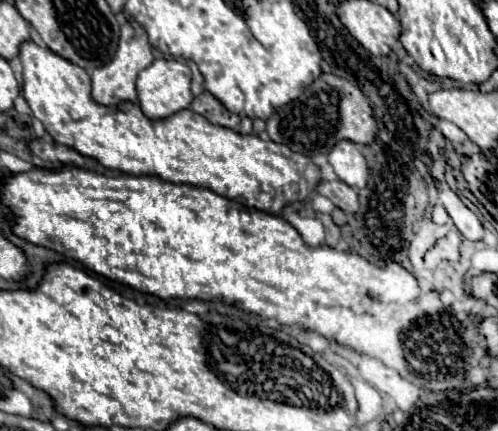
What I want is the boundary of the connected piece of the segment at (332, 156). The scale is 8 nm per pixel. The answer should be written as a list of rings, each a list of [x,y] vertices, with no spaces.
[[[340,140],[328,152],[328,162],[332,164],[336,176],[352,188],[364,188],[368,182],[368,166],[354,142]]]

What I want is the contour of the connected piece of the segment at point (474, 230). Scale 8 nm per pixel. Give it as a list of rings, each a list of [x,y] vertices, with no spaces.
[[[436,180],[436,190],[438,190],[438,198],[440,198],[442,206],[450,214],[456,228],[464,234],[464,238],[482,240],[482,222],[478,220],[478,216],[474,216],[474,212],[470,212],[464,206],[464,202],[458,198],[458,194],[454,190],[450,190],[444,182],[438,182],[438,180]]]

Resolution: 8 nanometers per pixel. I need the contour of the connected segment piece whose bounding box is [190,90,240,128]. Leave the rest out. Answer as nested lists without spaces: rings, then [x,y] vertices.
[[[202,92],[200,96],[196,96],[190,104],[190,108],[198,114],[202,114],[206,120],[210,120],[212,124],[220,124],[220,126],[226,126],[226,128],[236,128],[240,124],[240,116],[238,114],[232,114],[226,110],[226,106],[216,98],[212,96],[210,92]]]

